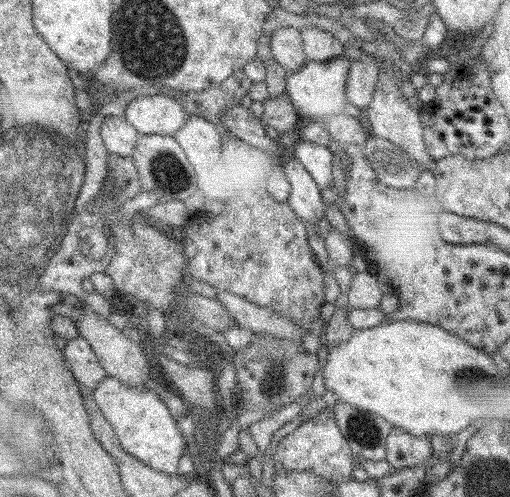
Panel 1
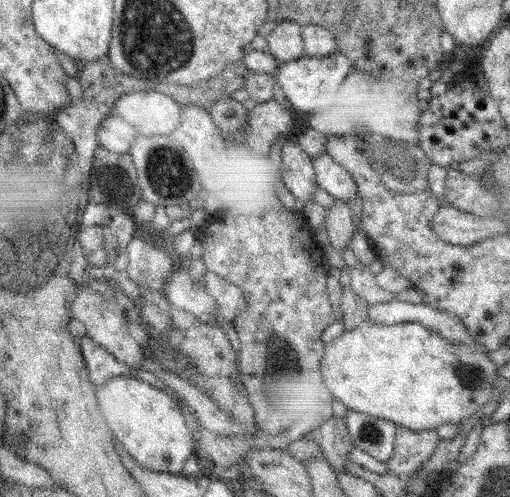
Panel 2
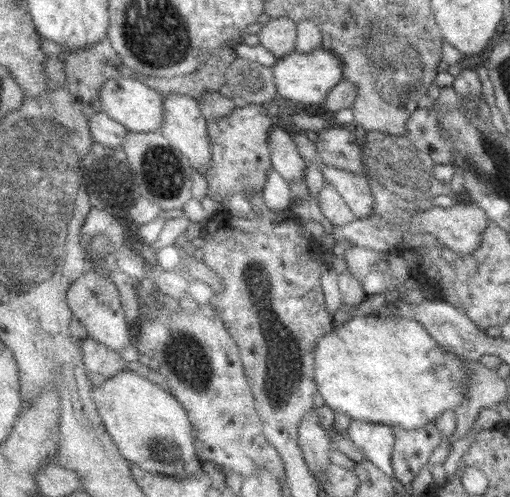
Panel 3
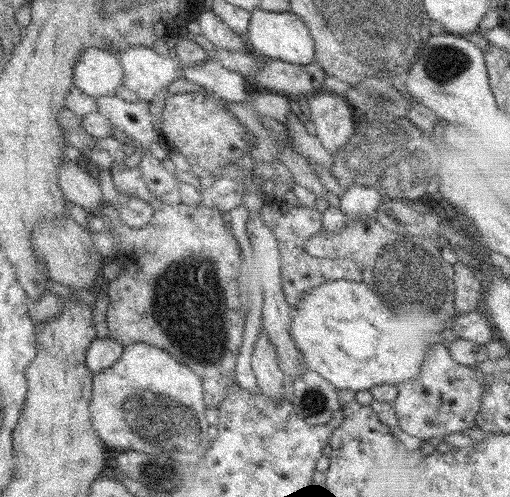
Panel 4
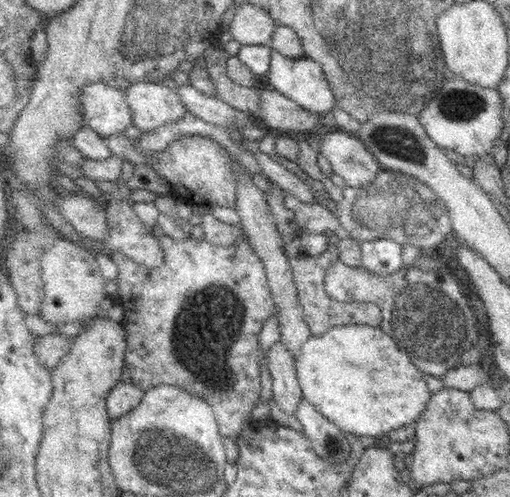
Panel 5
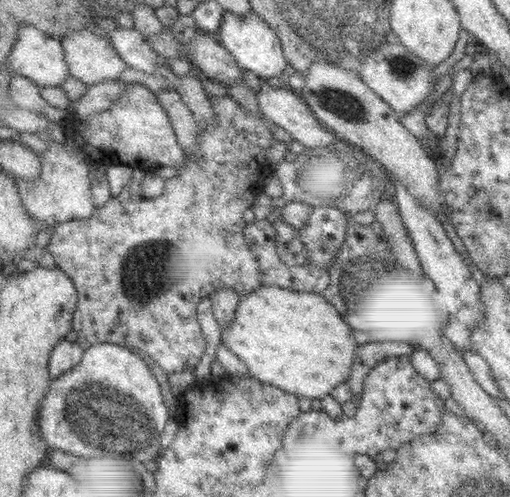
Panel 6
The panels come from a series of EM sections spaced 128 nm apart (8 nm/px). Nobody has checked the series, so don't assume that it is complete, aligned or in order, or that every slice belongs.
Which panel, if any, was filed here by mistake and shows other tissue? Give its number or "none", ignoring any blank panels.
none

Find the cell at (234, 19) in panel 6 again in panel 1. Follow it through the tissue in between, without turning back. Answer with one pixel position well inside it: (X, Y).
(320, 89)

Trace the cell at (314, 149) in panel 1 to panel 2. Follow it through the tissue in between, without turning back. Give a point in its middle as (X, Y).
(332, 178)

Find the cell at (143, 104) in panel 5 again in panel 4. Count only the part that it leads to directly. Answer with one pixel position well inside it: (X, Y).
(149, 72)

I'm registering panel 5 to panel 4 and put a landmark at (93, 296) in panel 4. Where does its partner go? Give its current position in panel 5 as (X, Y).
(114, 341)

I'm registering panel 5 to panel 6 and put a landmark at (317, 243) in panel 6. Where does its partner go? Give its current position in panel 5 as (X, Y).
(370, 278)

